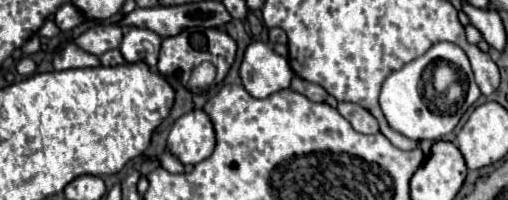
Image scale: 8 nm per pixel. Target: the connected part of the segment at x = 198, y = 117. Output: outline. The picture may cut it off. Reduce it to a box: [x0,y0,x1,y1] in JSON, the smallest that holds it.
[167,109,215,165]

